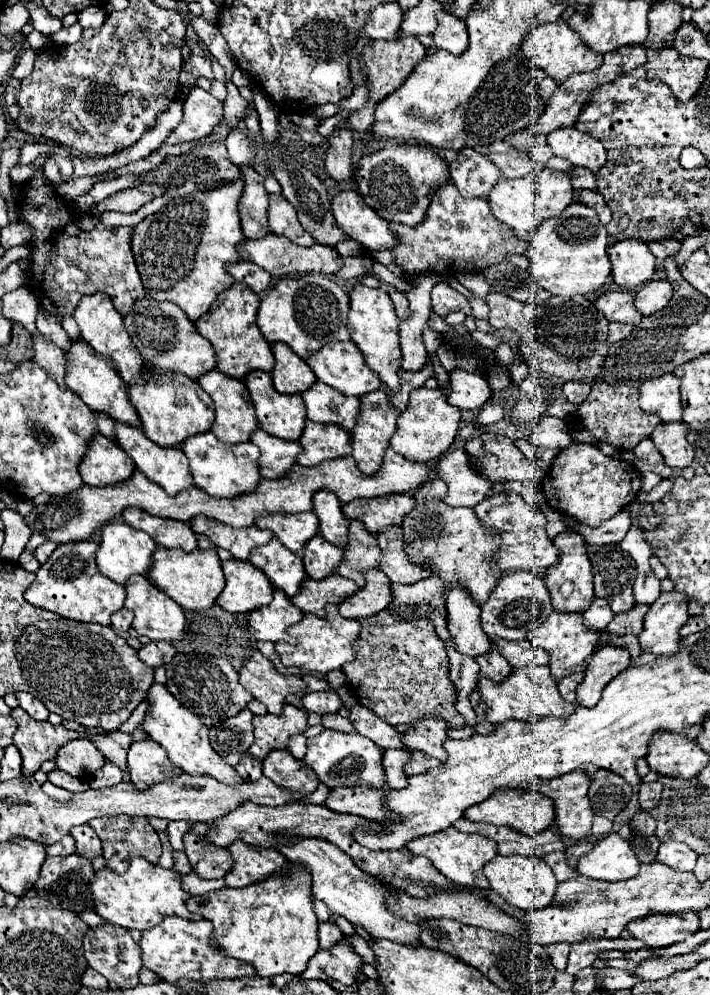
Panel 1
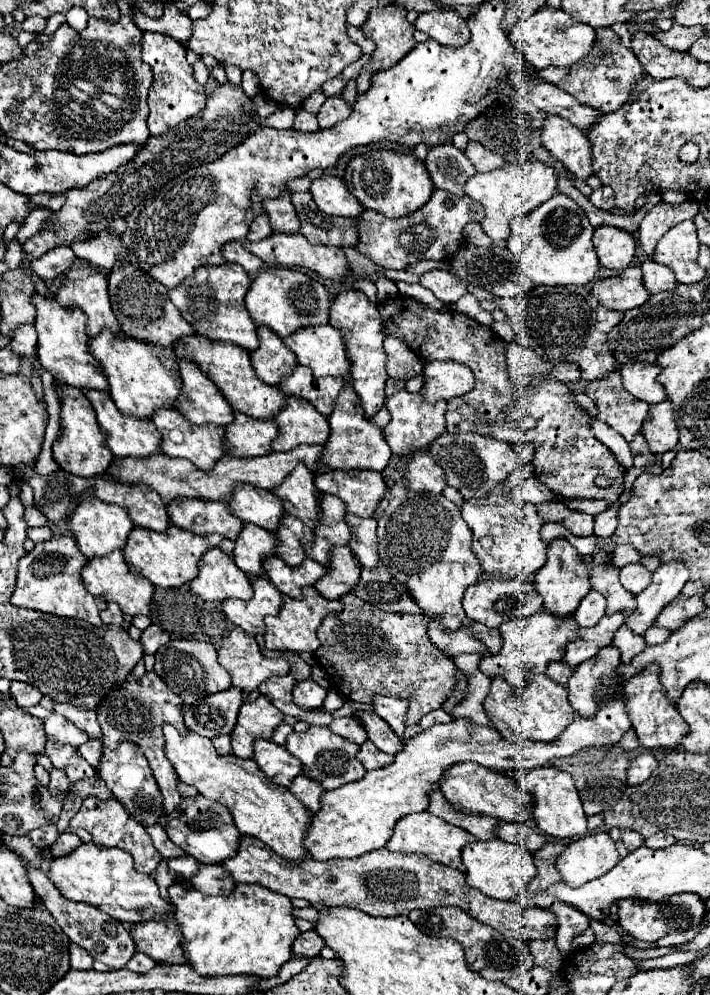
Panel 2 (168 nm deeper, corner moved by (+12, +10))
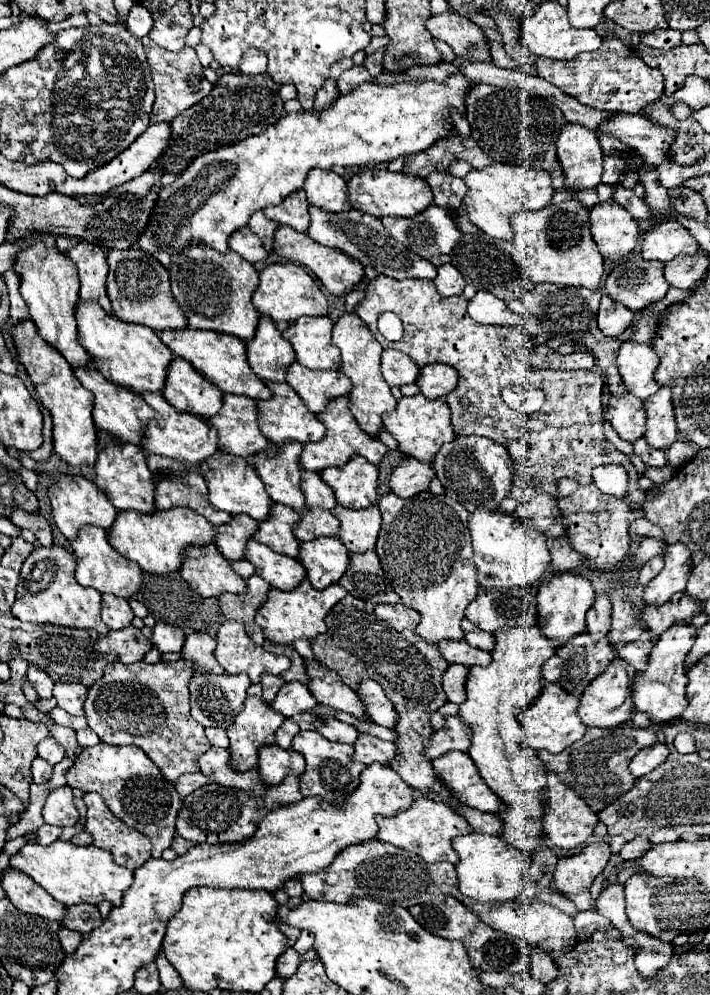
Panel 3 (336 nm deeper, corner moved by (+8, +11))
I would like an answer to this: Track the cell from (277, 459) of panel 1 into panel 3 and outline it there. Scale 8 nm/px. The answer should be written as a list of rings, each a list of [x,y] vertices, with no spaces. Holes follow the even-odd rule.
[[[224,394],[222,410],[208,422],[218,430],[218,448],[224,454],[250,456],[270,446],[258,424],[258,404],[246,396]]]

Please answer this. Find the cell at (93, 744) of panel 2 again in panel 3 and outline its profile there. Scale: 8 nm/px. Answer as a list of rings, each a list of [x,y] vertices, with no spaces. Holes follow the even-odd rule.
[[[86,728],[86,730],[80,730],[78,732],[78,744],[82,746],[82,748],[88,748],[88,746],[96,746],[100,742],[100,738],[96,736],[96,732],[92,732],[90,728]]]

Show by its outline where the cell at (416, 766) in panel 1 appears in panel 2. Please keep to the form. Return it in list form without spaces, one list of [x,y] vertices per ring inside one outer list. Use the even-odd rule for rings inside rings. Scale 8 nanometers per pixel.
[[[354,711],[352,715],[362,723],[362,727],[366,729],[368,739],[370,739],[370,741],[380,749],[380,751],[390,753],[390,755],[396,755],[396,753],[402,749],[400,739],[392,733],[392,729],[388,729],[386,721],[380,719],[376,713]]]

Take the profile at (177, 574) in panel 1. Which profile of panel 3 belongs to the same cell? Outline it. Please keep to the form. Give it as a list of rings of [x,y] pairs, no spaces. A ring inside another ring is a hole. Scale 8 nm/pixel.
[[[172,508],[170,512],[156,510],[154,514],[120,512],[108,532],[110,544],[128,560],[136,562],[144,572],[170,574],[178,572],[184,562],[184,552],[190,546],[204,546],[214,542],[214,526],[200,514],[188,508]]]

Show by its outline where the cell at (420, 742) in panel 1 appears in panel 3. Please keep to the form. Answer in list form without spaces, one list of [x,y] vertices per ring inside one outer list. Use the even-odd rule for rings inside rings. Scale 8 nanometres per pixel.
[[[362,680],[356,694],[366,704],[366,710],[372,722],[386,728],[396,728],[396,708],[392,708],[392,702],[386,698],[378,682]]]

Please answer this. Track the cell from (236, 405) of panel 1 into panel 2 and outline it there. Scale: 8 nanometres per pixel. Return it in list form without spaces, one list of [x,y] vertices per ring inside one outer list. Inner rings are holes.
[[[180,359],[180,397],[176,401],[176,409],[194,425],[214,423],[214,425],[228,425],[234,419],[234,409],[228,405],[224,395],[216,389],[216,385],[198,371],[198,365]]]

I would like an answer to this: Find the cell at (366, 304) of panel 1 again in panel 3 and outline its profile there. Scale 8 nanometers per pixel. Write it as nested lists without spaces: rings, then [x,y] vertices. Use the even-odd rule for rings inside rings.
[[[344,312],[340,320],[334,326],[332,332],[332,342],[340,348],[342,352],[342,372],[352,380],[352,392],[350,392],[350,410],[360,424],[360,428],[370,434],[378,436],[382,428],[382,414],[386,410],[396,408],[396,398],[390,394],[388,382],[380,376],[380,354],[382,346],[380,342],[372,336],[368,326],[356,316],[356,312]]]

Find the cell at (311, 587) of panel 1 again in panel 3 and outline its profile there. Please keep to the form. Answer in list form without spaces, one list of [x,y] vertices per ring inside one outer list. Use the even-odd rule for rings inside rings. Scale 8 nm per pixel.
[[[250,540],[246,546],[246,560],[250,560],[256,566],[256,572],[278,590],[294,590],[304,578],[306,570],[304,564],[296,558],[288,558],[284,554],[278,554],[264,544]]]

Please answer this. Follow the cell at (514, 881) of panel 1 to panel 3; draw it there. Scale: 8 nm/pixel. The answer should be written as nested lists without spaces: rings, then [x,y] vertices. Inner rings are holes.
[[[474,832],[468,836],[458,836],[458,838],[454,838],[452,846],[460,856],[460,862],[456,864],[456,872],[458,872],[460,892],[464,896],[470,896],[470,898],[482,900],[482,902],[518,898],[518,894],[524,888],[522,876],[530,866],[530,858],[524,856],[518,848],[510,846],[500,836],[490,836],[490,834],[480,834],[480,832]]]

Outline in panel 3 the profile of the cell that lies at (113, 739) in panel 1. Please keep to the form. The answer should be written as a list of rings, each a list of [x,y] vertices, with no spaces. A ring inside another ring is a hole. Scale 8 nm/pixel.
[[[54,684],[54,698],[58,700],[58,706],[70,712],[72,716],[84,716],[86,688],[82,684]]]

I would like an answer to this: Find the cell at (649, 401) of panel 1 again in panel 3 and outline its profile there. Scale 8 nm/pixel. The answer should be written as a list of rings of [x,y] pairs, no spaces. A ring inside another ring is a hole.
[[[622,342],[622,348],[618,352],[618,370],[628,392],[640,400],[646,400],[658,392],[660,386],[654,380],[658,364],[660,360],[650,346]]]

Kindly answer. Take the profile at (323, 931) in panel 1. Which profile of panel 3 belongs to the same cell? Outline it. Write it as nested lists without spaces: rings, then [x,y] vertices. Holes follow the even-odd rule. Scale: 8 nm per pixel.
[[[288,948],[288,950],[278,958],[278,964],[276,964],[278,976],[290,978],[290,976],[296,972],[296,968],[300,966],[300,962],[302,962],[302,956],[300,956],[294,948]]]

